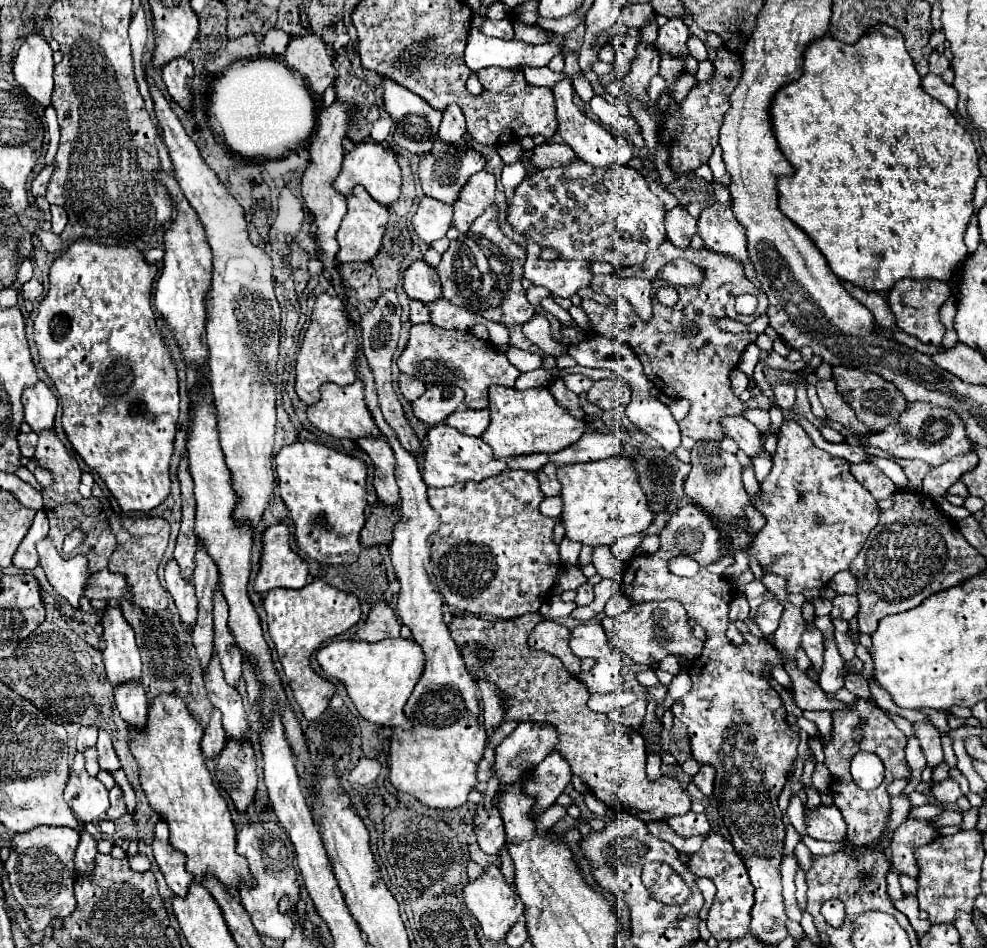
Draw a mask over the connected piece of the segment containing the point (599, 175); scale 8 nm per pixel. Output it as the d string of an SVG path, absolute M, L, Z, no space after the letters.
M575 160L569 168L539 170L537 176L523 180L515 188L511 208L507 214L515 232L525 232L543 248L557 248L561 258L583 258L611 262L615 268L641 264L647 252L657 250L665 236L665 208L663 202L649 190L645 176L631 166L613 164L609 168L593 168L583 160Z

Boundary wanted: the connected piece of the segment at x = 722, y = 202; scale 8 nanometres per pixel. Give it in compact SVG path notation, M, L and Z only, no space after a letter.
M713 184L715 200L711 206L701 210L697 220L697 233L704 247L739 260L749 262L747 239L741 224L737 224L732 212L732 196L725 184Z

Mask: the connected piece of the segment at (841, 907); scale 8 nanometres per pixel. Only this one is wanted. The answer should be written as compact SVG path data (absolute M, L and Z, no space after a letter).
M829 900L829 902L823 904L821 914L825 916L825 920L827 920L833 928L839 928L839 926L843 926L843 922L845 922L845 904L841 904L839 900Z

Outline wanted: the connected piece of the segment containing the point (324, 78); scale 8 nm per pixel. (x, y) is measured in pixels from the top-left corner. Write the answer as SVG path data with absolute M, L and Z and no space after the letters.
M319 34L291 38L285 52L285 62L293 70L301 72L309 88L317 94L323 94L335 82L333 58Z

